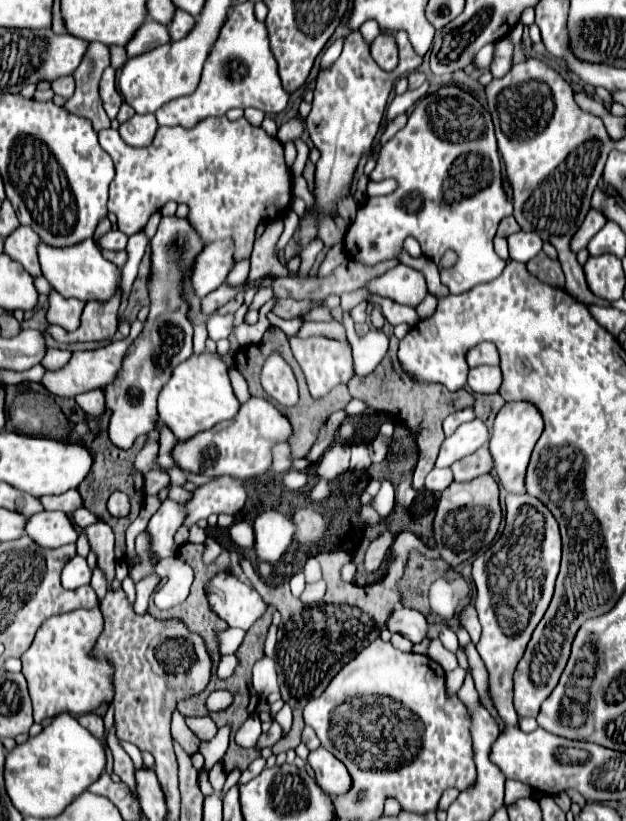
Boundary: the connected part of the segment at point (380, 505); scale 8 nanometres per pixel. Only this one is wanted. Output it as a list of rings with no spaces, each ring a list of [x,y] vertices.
[[[388,480],[382,482],[380,492],[378,492],[378,494],[374,496],[374,500],[372,500],[372,508],[374,508],[382,518],[386,518],[386,516],[392,512],[392,508],[394,508],[394,486],[392,486]]]

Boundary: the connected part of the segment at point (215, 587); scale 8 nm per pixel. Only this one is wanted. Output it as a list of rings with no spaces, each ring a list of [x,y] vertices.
[[[218,574],[212,584],[208,584],[208,596],[212,610],[230,626],[242,630],[248,630],[268,608],[262,596],[242,584],[234,574]]]

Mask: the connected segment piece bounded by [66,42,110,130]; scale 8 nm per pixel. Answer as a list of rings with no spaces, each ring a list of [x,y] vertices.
[[[90,42],[80,66],[74,70],[76,92],[66,102],[66,108],[70,112],[92,120],[96,130],[110,128],[110,118],[102,106],[102,98],[98,92],[100,78],[108,66],[110,66],[110,48],[100,42]]]

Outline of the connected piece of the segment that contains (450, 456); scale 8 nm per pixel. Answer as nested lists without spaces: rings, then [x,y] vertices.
[[[476,418],[472,422],[466,422],[452,436],[444,440],[436,460],[436,468],[452,466],[456,460],[476,452],[480,446],[486,446],[488,442],[490,442],[490,432],[482,420]]]

